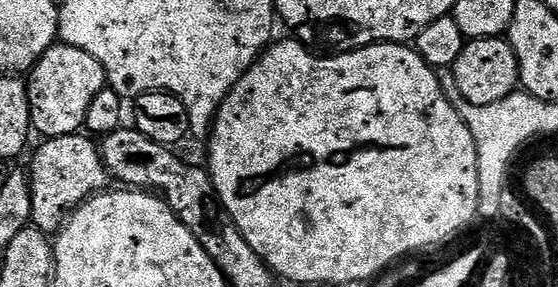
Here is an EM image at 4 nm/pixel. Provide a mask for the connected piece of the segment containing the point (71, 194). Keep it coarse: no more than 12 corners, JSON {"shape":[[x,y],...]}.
{"shape":[[84,133],[43,140],[31,224],[56,235],[110,174]]}

